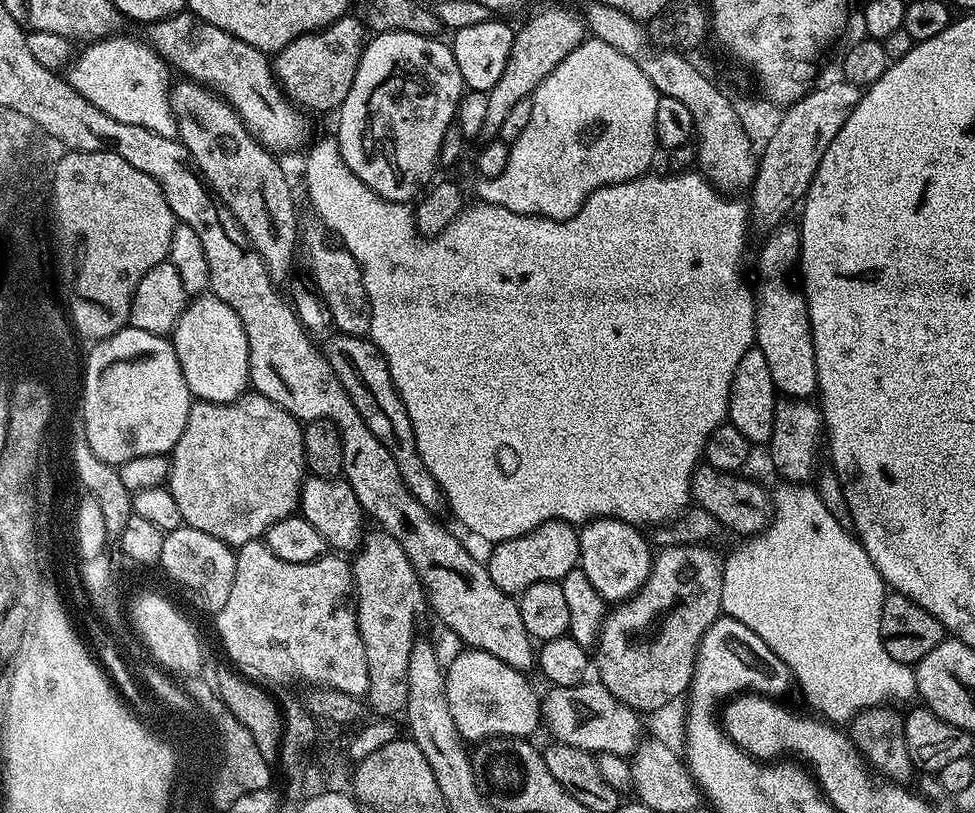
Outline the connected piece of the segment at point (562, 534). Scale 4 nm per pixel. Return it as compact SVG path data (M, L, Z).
M564 520L542 522L534 530L522 534L518 538L501 540L486 559L486 567L490 578L494 578L494 586L509 594L519 594L526 586L534 586L534 582L550 582L570 574L580 562L580 533L573 525Z

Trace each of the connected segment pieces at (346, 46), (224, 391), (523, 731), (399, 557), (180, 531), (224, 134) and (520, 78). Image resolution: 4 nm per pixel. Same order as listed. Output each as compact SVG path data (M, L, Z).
M345 14L325 29L300 35L275 53L273 75L285 97L297 107L314 112L339 109L346 94L350 94L350 86L358 70L362 51L360 30L361 21L356 21L352 14Z
M201 294L189 303L170 336L186 386L196 400L209 400L215 404L231 404L245 395L249 387L248 343L242 322L226 302L211 294Z
M460 650L456 657L452 660L452 665L447 665L446 668L446 698L450 702L450 714L454 714L454 726L458 726L458 730L464 735L465 741L473 742L487 742L489 740L494 740L497 738L528 738L533 734L532 731L536 727L541 727L542 724L542 700L534 689L528 685L528 676L523 672L519 672L517 668L511 668L506 666L506 662L502 662L498 658L494 658L494 654L486 654L485 652L478 652L475 650Z
M375 530L363 537L350 560L352 569L352 587L354 589L354 607L356 621L362 638L362 646L366 650L368 663L368 691L366 700L373 713L403 713L408 697L408 667L412 649L418 643L416 637L416 615L426 608L426 591L410 558L406 556L402 546L388 532Z
M181 526L165 535L159 567L168 571L170 579L193 588L204 599L209 613L215 614L222 610L222 606L226 606L226 598L230 598L230 586L234 586L236 552L202 530Z
M184 78L181 81L181 84L173 83L168 93L180 143L186 146L186 150L190 150L191 160L200 167L201 174L210 182L210 186L214 186L222 202L230 206L246 238L250 238L254 250L258 250L262 262L268 266L268 273L273 278L286 275L292 264L292 254L298 250L298 228L296 232L296 204L292 201L292 188L288 185L279 162L272 157L275 155L249 132L243 118L228 105L224 97L192 79Z
M544 8L536 12L521 28L515 29L516 37L510 46L510 58L506 58L506 70L502 70L502 78L494 82L488 94L486 126L483 135L496 138L500 135L502 121L508 117L510 109L522 98L531 96L545 78L586 39L586 24L568 8Z

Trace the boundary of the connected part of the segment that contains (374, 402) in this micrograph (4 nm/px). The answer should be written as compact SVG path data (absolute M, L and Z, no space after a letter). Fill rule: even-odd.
M336 334L327 343L326 355L338 382L342 382L350 402L354 402L366 426L370 426L374 438L378 438L378 442L382 442L382 446L390 450L390 458L394 458L398 474L402 474L402 482L406 482L410 494L414 494L414 498L418 498L422 506L439 509L439 504L442 504L441 490L418 454L418 442L414 426L410 422L410 414L406 414L406 406L390 378L390 370L383 354L377 350L371 339Z

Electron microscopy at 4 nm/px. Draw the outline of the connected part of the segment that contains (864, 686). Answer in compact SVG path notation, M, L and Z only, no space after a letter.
M808 486L799 491L804 496L804 516L796 516L796 524L792 524L792 520L773 519L767 527L772 533L772 560L733 560L728 556L723 561L720 607L723 615L742 622L742 626L750 626L750 630L786 662L795 687L804 691L804 700L813 713L844 726L868 708L915 697L916 673L909 665L890 658L884 649L880 615L886 585L874 562L870 562L853 533L836 521L835 514L818 493Z

